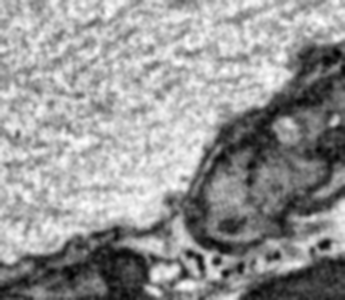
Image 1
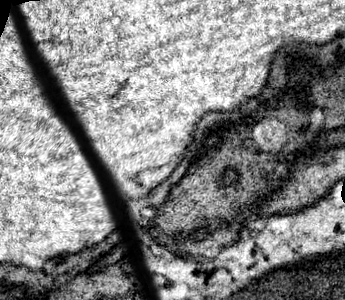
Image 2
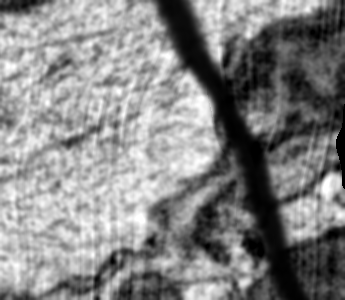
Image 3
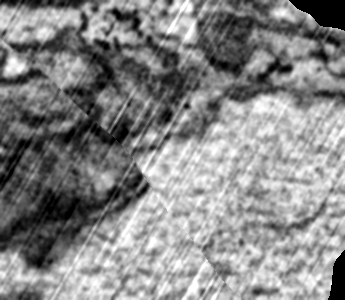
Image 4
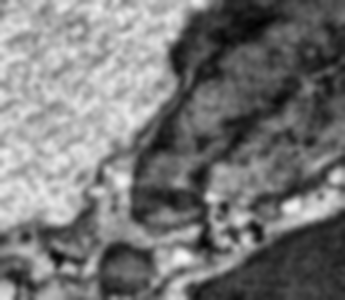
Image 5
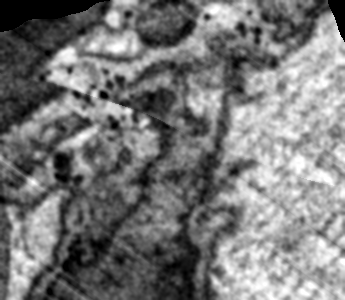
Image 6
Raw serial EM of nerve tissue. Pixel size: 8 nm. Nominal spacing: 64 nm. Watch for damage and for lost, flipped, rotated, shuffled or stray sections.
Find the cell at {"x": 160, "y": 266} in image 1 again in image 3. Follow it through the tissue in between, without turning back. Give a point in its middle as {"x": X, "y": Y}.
{"x": 198, "y": 294}

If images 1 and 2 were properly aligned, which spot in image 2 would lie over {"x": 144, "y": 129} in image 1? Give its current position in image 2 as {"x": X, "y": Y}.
{"x": 124, "y": 136}

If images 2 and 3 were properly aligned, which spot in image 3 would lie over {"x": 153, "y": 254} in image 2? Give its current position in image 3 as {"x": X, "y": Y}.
{"x": 211, "y": 260}

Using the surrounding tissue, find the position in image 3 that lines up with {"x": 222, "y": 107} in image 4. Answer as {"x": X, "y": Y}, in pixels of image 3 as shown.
{"x": 130, "y": 240}

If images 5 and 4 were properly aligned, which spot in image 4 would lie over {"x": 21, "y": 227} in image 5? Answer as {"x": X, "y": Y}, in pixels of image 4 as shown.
{"x": 302, "y": 113}

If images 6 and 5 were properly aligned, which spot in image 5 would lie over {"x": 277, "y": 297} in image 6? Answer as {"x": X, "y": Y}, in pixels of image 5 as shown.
{"x": 107, "y": 1}

